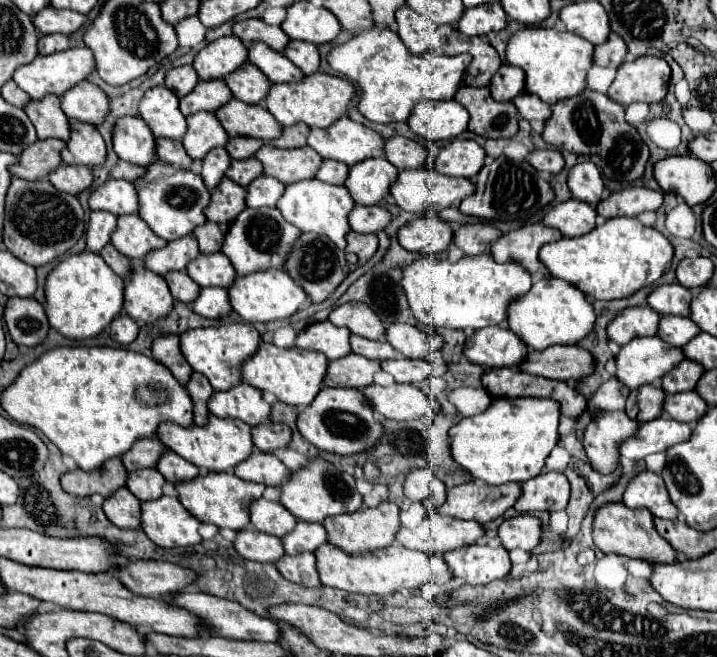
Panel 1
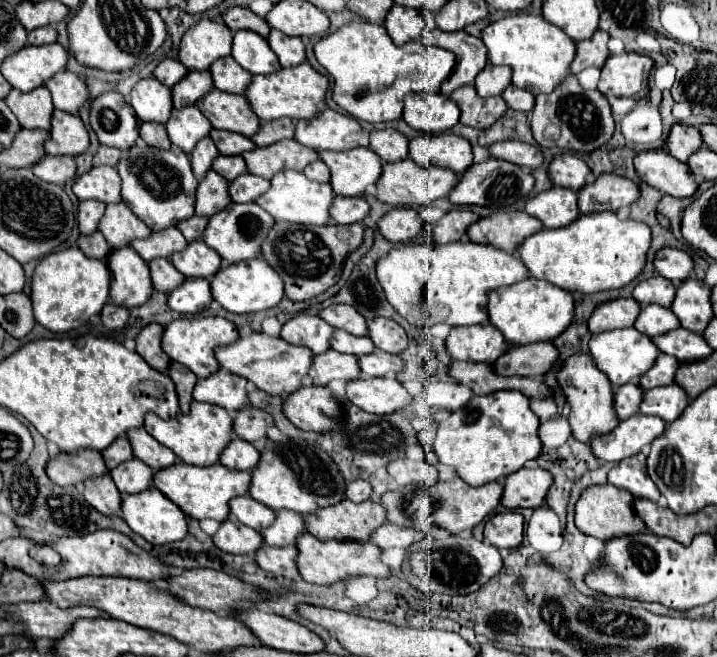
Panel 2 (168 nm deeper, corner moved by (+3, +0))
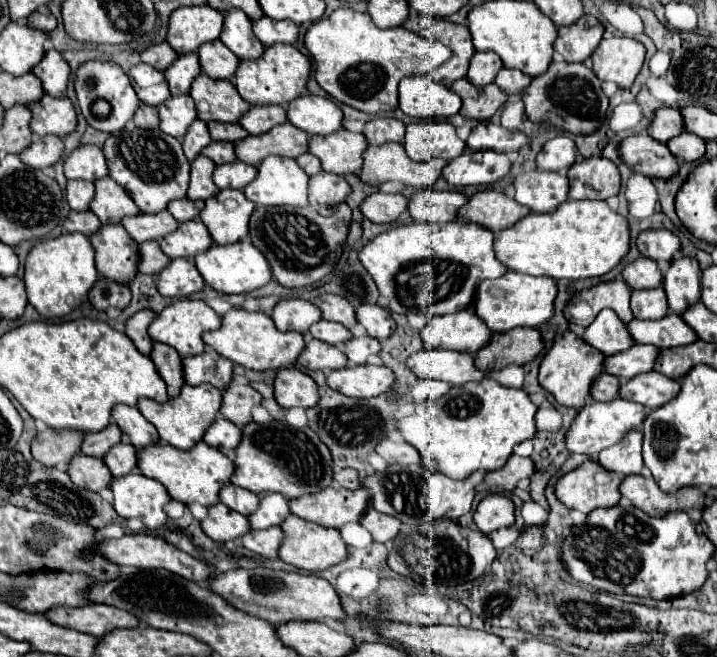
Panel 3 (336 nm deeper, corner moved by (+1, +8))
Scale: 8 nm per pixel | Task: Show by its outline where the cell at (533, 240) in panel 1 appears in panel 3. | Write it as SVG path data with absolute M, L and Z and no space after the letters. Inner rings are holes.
M486 189L468 197L466 205L462 205L458 211L458 221L464 221L464 223L472 221L490 229L492 233L498 233L502 227L514 225L528 213L530 209L506 197L504 193Z

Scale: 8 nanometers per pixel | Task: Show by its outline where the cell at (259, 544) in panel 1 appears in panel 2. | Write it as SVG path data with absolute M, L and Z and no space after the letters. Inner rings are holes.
M228 519L226 523L222 523L212 539L218 549L234 555L254 555L264 543L260 531L246 527L236 519Z

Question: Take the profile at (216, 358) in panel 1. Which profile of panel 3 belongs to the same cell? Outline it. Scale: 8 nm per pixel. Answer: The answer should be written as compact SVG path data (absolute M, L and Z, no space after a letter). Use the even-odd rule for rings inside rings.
M176 299L172 301L168 307L164 307L156 319L152 321L152 325L148 327L148 333L154 341L172 345L180 357L190 357L190 355L198 355L204 351L204 341L202 341L202 333L204 331L212 331L220 327L220 315L214 313L204 301L200 299Z

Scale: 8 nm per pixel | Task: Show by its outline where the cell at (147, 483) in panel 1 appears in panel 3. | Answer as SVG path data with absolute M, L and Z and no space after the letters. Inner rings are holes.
M118 443L118 447L112 447L104 455L104 463L112 471L114 477L122 477L122 475L128 475L128 473L136 471L138 455L136 455L136 449L132 445Z

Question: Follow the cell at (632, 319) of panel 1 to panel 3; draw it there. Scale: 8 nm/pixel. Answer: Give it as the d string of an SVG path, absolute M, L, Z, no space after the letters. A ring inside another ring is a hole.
M622 279L602 281L590 289L584 289L580 297L592 307L594 315L598 315L604 307L612 309L624 323L634 319L630 311L630 287Z

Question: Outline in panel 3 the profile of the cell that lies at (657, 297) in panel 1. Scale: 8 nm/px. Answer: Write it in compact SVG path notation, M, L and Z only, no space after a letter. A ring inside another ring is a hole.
M638 257L636 261L624 267L622 279L632 289L652 289L652 287L660 287L662 271L654 259Z

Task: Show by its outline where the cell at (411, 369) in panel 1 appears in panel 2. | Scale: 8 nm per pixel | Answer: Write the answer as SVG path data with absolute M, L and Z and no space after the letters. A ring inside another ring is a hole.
M370 353L360 357L360 369L368 377L386 377L388 373L400 373L406 367L404 359L400 355L392 353Z

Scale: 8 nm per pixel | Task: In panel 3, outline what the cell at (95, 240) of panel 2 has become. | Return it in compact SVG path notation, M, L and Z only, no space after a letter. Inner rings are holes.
M68 211L68 217L64 219L64 227L66 231L78 231L84 233L86 237L90 237L92 233L96 233L100 229L100 221L92 211Z

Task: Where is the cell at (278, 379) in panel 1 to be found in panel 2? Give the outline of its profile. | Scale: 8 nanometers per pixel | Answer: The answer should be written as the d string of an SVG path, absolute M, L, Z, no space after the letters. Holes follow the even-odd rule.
M252 333L250 337L240 337L232 345L216 347L214 353L216 353L220 367L252 381L258 389L266 391L268 395L276 395L276 397L288 397L294 391L298 391L314 359L314 353L308 351L308 347L296 347L296 345L286 343L284 339L274 339L264 333Z

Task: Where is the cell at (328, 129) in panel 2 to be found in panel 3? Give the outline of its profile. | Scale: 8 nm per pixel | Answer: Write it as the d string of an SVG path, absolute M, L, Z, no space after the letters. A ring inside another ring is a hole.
M300 95L288 105L288 121L308 135L328 135L342 127L342 111L328 97Z

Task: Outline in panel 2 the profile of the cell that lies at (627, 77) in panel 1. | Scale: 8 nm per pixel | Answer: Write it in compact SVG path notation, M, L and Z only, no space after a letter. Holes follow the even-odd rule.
M622 53L610 55L602 67L598 91L606 97L632 97L644 99L648 95L648 75L654 67L654 61L648 55L640 53Z

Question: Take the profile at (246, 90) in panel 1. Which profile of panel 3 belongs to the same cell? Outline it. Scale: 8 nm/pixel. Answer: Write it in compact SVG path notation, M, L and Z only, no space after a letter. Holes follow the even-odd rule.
M218 39L198 47L198 57L202 71L214 79L232 79L238 67L238 57Z

